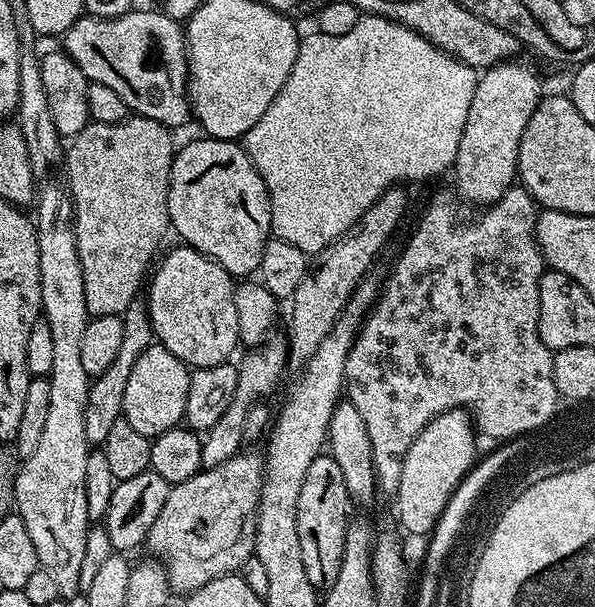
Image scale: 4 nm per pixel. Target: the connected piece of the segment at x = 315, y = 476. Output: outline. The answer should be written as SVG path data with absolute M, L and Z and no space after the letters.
M322 454L311 462L307 470L307 478L303 478L303 490L299 490L297 503L297 525L299 526L299 546L303 549L303 566L307 569L307 578L311 586L324 590L335 586L335 578L339 578L339 566L343 566L343 550L345 549L345 530L349 527L351 501L347 494L347 482L343 482L343 470L339 470L339 462L335 462L332 454Z

